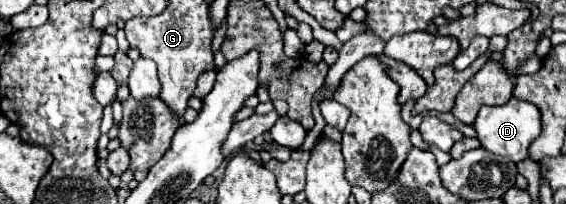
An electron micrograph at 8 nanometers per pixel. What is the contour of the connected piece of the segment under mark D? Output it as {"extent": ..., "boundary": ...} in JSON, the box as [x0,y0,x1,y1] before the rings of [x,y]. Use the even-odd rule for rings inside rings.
{"extent":[473,98,541,164],"boundary":[[[511,98],[511,100],[513,102],[507,102],[503,106],[483,106],[473,126],[477,130],[477,140],[487,152],[495,156],[511,158],[511,162],[517,164],[529,158],[529,152],[527,152],[529,144],[541,134],[541,118],[539,118],[539,110],[535,104],[523,102],[517,98]]]}

